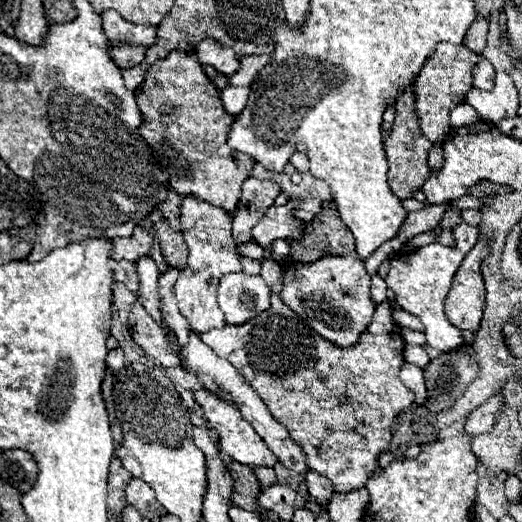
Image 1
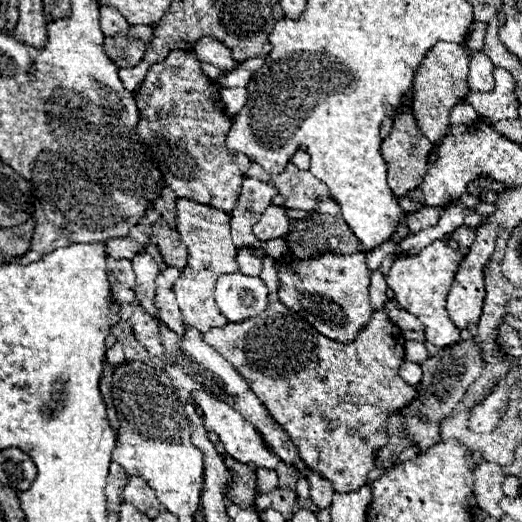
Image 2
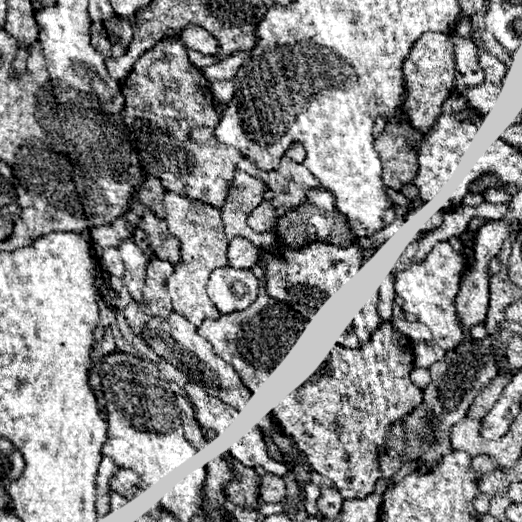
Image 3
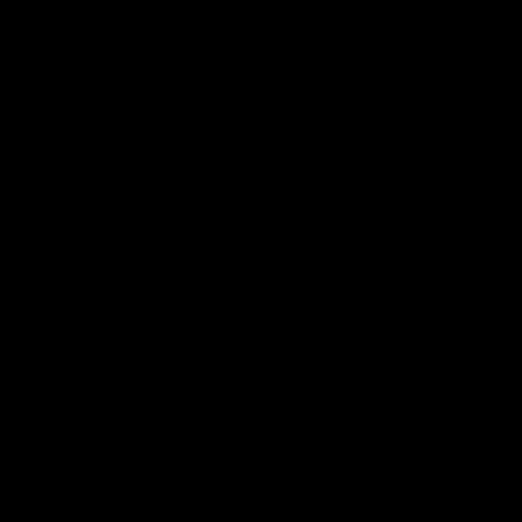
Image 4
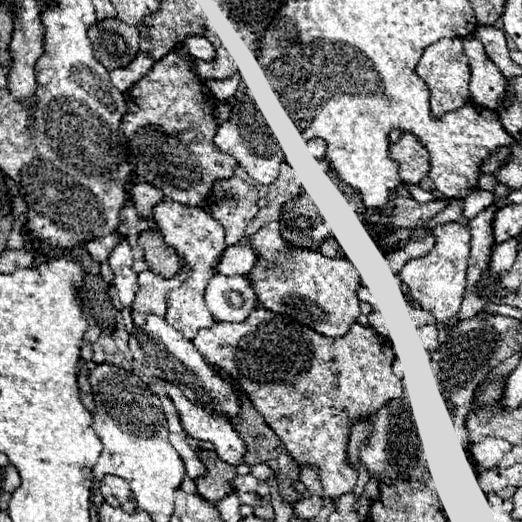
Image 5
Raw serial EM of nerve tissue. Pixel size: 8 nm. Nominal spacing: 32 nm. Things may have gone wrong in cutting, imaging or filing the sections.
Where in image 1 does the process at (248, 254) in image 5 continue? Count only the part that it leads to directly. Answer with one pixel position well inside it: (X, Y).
(250, 266)

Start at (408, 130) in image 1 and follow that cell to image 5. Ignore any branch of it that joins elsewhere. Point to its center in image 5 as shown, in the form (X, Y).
(415, 163)

